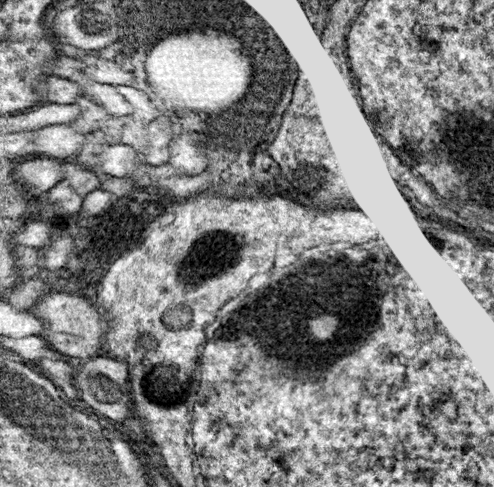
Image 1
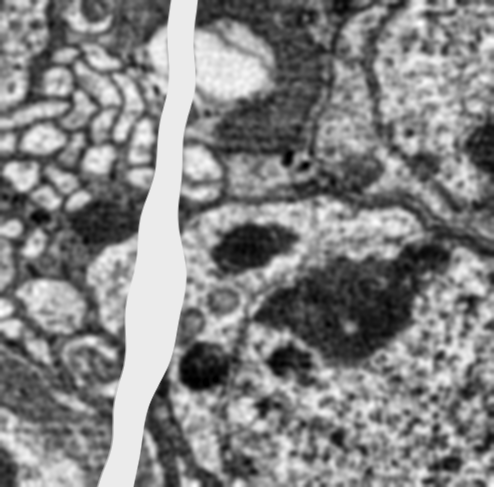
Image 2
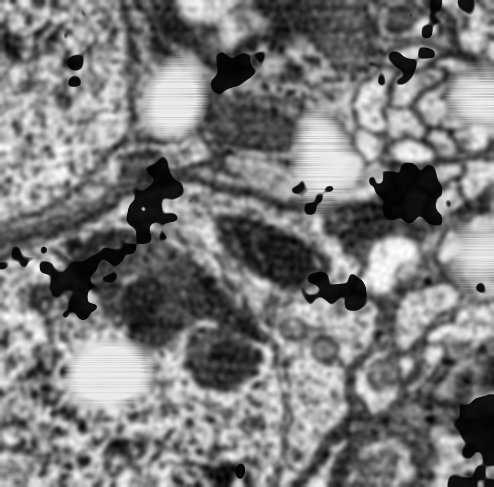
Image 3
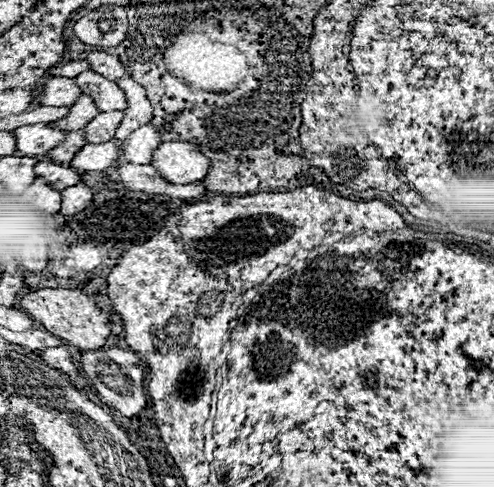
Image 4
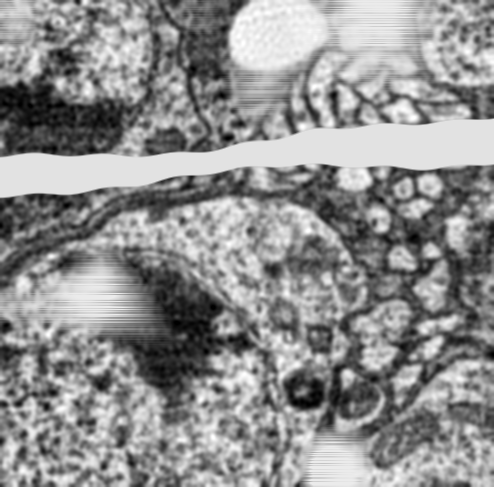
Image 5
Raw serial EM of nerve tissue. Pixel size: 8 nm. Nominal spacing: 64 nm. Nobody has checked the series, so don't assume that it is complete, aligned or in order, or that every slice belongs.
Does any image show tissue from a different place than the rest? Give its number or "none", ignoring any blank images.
none

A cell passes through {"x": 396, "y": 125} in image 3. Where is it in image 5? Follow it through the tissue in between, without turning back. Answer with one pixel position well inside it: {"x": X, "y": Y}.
{"x": 346, "y": 101}

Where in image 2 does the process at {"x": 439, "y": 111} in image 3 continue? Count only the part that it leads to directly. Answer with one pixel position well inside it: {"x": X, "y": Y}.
{"x": 83, "y": 108}

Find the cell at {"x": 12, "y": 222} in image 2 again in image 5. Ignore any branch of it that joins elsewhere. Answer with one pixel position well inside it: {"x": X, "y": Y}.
{"x": 429, "y": 251}

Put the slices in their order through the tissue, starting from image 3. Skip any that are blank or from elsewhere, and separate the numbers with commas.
3, 4, 2, 1, 5

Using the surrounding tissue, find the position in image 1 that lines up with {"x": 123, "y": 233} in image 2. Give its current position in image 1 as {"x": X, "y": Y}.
{"x": 133, "y": 244}

